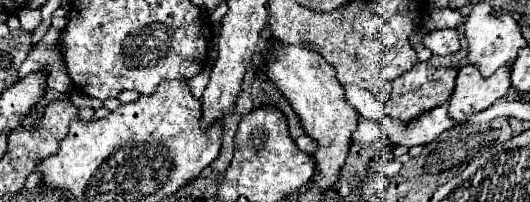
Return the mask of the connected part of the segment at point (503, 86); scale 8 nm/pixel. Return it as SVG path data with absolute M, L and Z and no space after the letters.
M466 65L458 71L456 87L450 97L448 115L458 121L470 119L472 113L484 111L494 101L504 97L510 89L510 69L512 67L500 67L496 75L490 75L484 79L482 75L476 75L472 71L472 65Z

